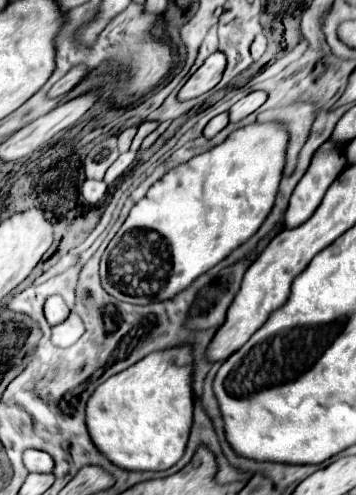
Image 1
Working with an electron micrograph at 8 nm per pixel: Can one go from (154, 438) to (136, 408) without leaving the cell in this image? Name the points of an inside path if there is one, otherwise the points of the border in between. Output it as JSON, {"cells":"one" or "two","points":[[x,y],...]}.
{"cells":"one","points":[[143,421]]}

